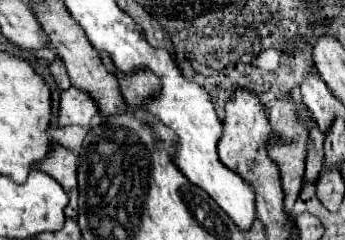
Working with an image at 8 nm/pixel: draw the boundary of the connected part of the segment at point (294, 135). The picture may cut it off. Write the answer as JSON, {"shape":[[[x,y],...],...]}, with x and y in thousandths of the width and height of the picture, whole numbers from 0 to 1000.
{"shape":[[[814,408],[786,458],[780,458],[780,517],[791,533],[791,558],[797,575],[786,575],[774,592],[774,633],[780,650],[791,658],[791,675],[803,683],[809,700],[809,733],[814,733],[814,767],[820,767],[820,808],[826,808],[826,883],[838,892],[867,800],[872,800],[872,758],[878,758],[878,717],[884,717],[884,617],[890,617],[890,533],[872,525],[861,508],[861,483],[855,483],[855,450],[867,450],[884,433],[872,425],[855,425],[843,408]]]}

